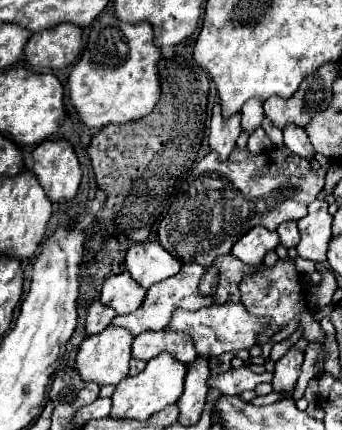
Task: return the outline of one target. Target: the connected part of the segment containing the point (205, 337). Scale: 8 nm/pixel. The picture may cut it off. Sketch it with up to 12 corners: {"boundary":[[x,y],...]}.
{"boundary":[[239,304],[177,310],[169,330],[197,354],[249,350],[269,320]]}

